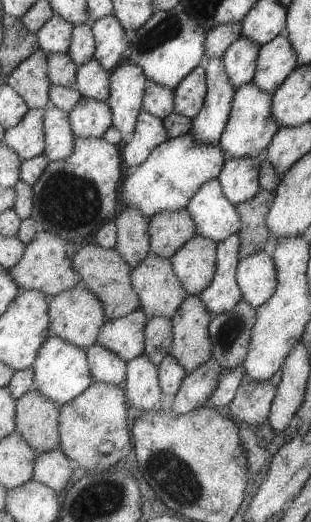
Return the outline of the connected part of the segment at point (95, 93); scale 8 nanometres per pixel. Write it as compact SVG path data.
M94 58L89 63L79 66L76 88L87 99L107 102L111 94L111 75L113 75L113 71L107 71Z

